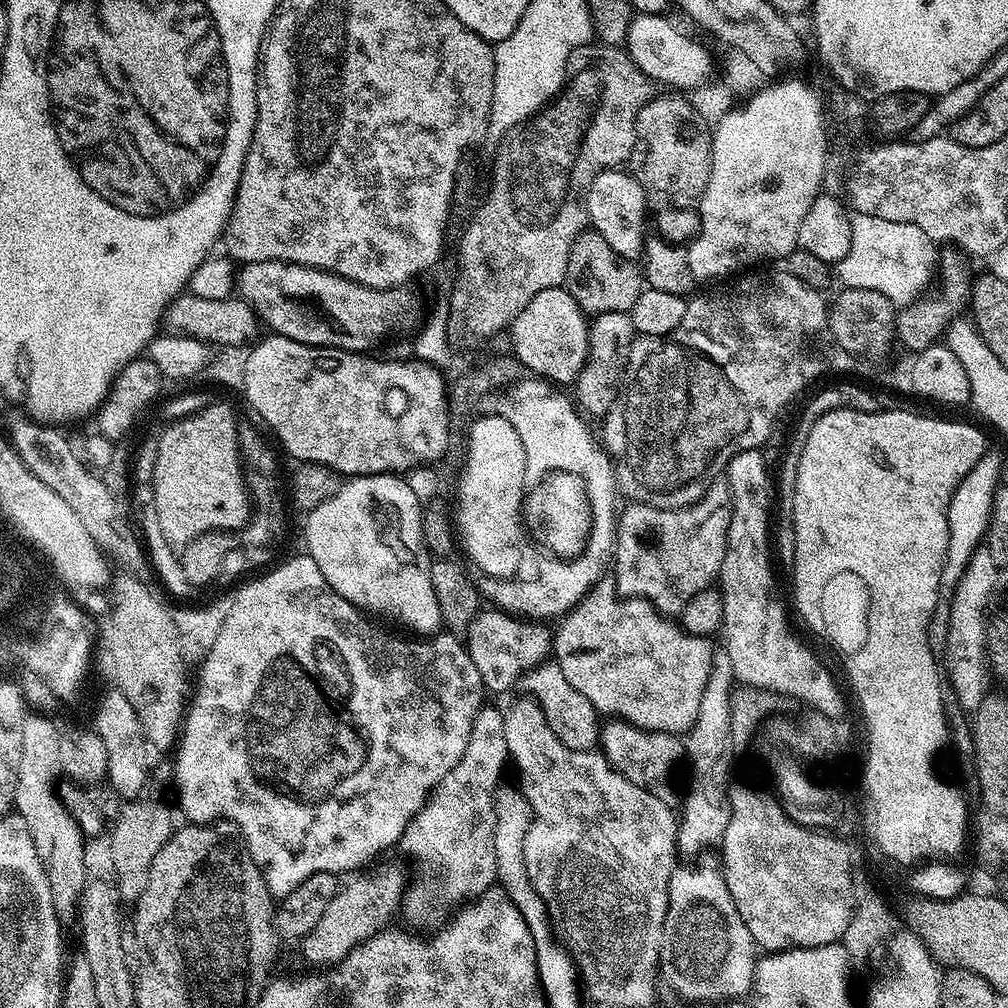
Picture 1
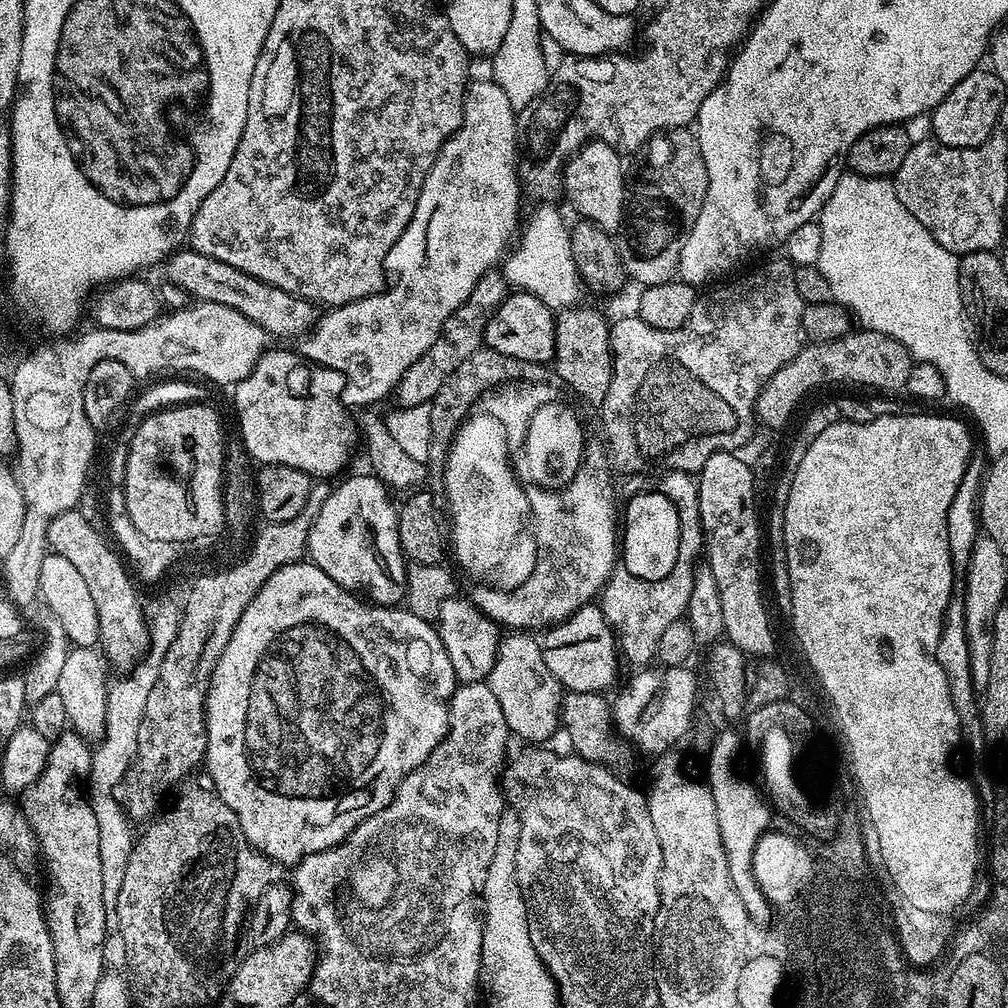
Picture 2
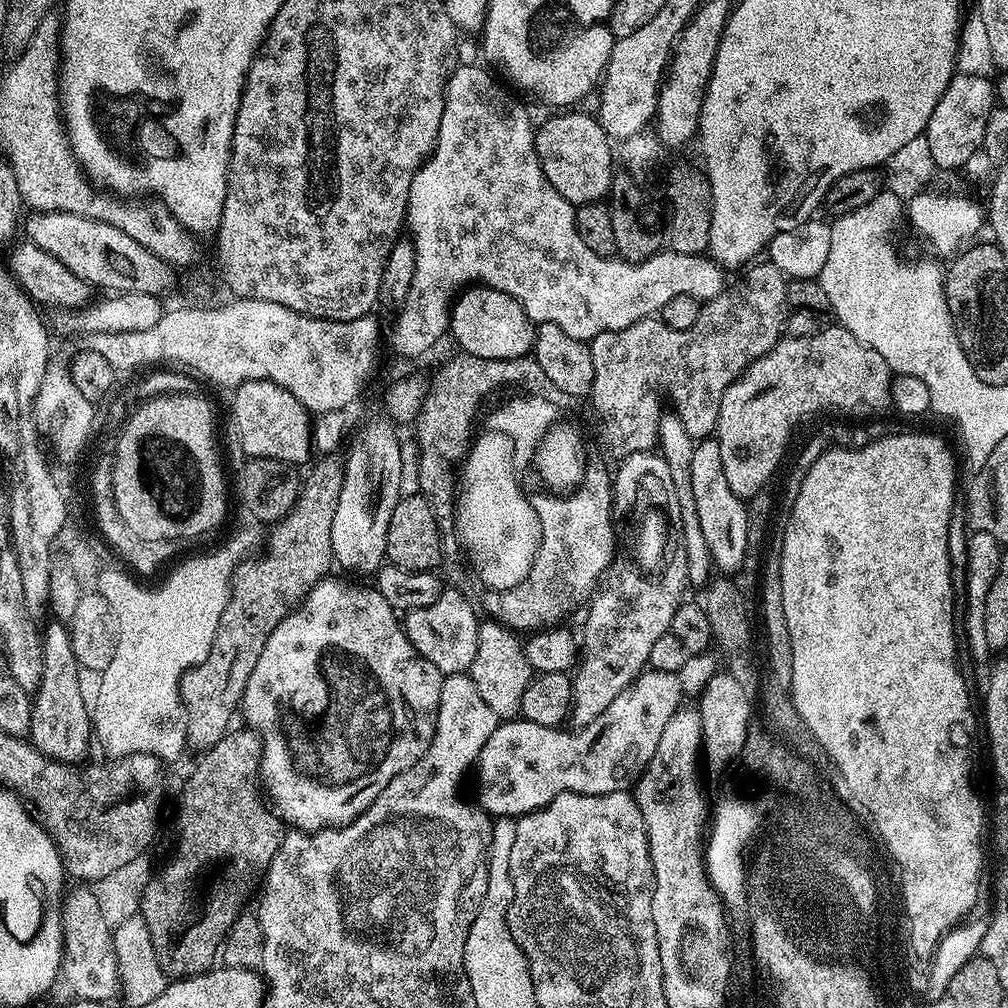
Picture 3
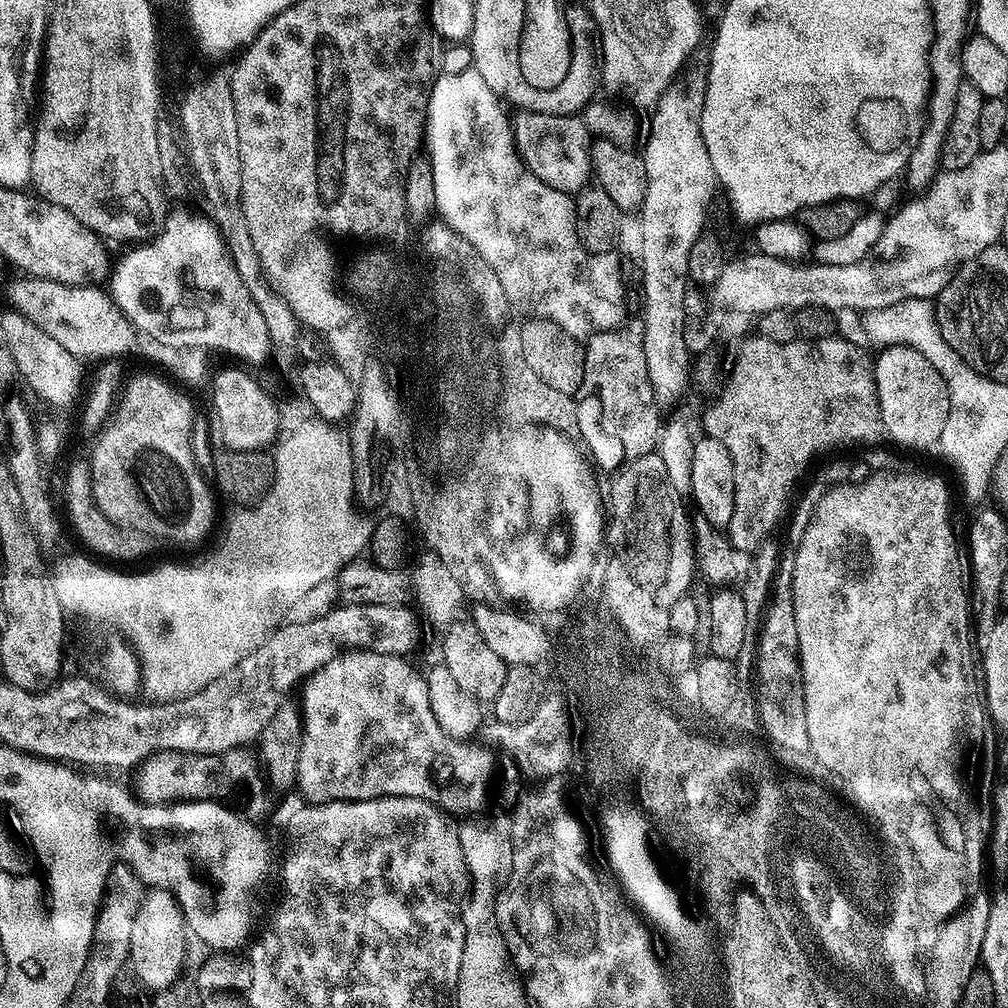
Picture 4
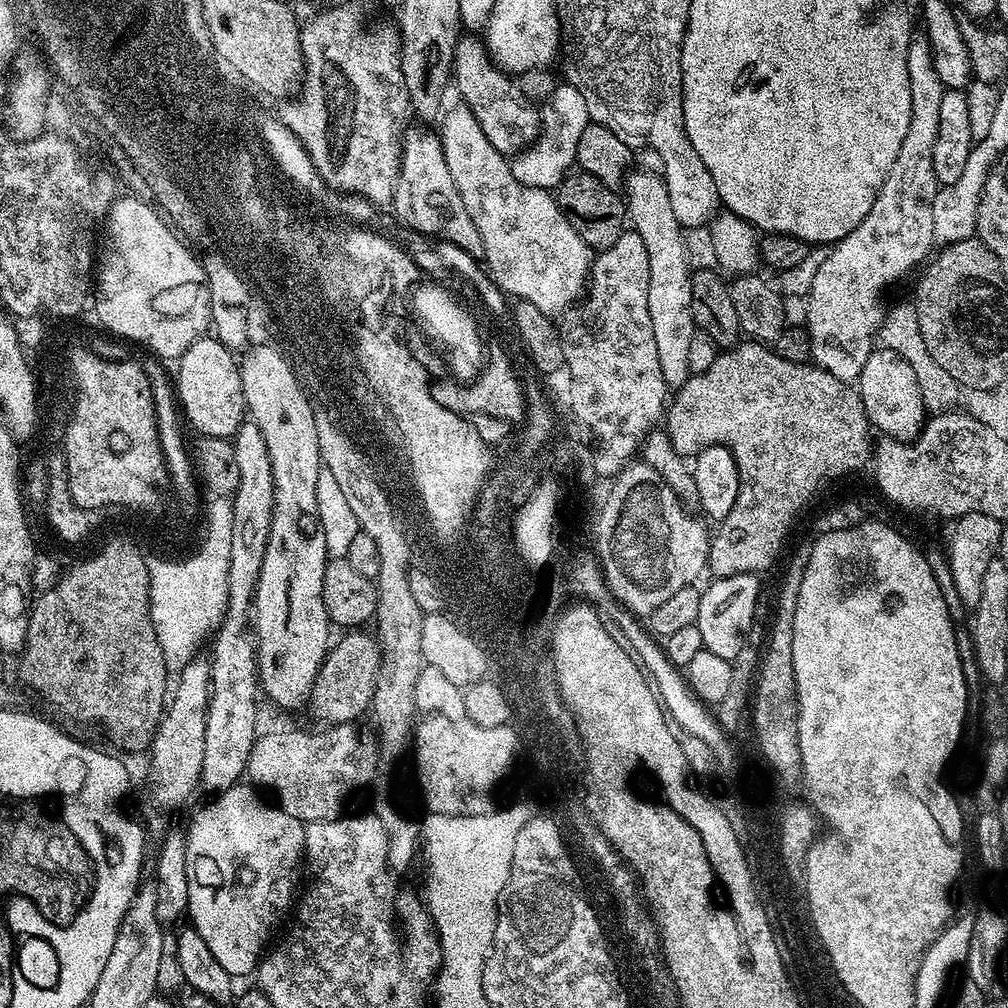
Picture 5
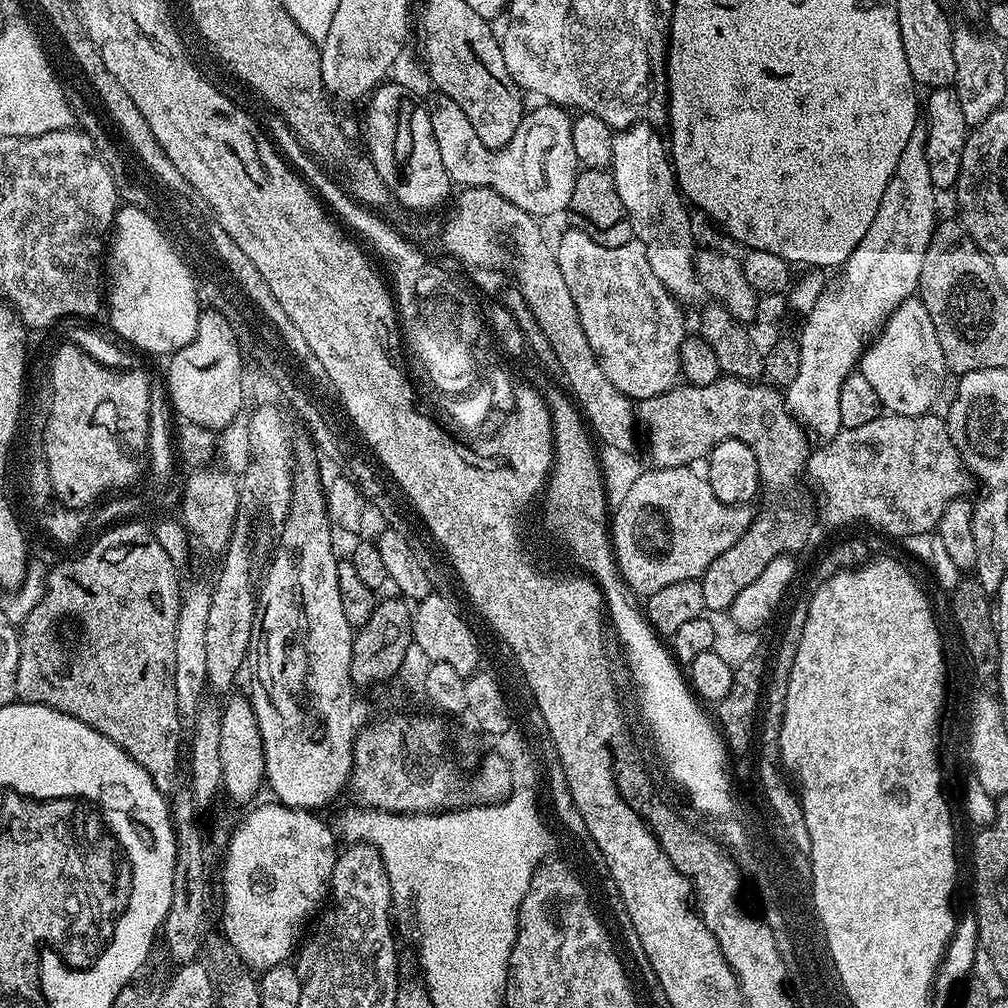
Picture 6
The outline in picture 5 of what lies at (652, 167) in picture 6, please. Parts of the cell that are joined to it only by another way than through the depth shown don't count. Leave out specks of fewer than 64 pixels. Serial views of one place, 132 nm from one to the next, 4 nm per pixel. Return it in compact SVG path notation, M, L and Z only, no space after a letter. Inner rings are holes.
M633 171L626 180L626 204L634 230L646 242L650 258L650 290L647 292L647 308L653 323L654 340L663 378L670 390L681 388L691 375L690 354L697 335L693 318L693 269L690 252L679 216L674 213L663 177L659 173Z

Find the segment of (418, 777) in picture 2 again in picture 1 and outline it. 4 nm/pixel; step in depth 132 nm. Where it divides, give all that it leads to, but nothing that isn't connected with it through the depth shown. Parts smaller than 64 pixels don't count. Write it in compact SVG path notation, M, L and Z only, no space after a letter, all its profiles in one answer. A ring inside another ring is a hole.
M481 707L480 713L474 718L470 742L466 742L466 754L462 754L446 778L442 778L440 785L430 793L427 802L420 807L420 812L400 835L398 843L399 850L404 851L416 863L416 873L410 876L402 900L403 911L405 908L414 919L436 924L435 926L443 925L464 901L482 896L497 881L494 848L496 797L501 787L500 775L504 772L504 763L507 765L510 757L504 737L504 712L488 707Z

